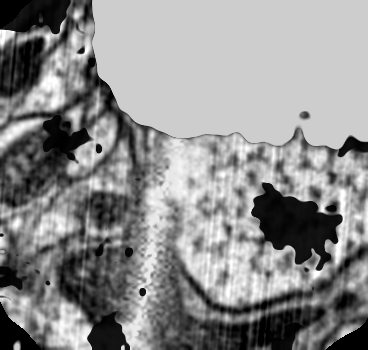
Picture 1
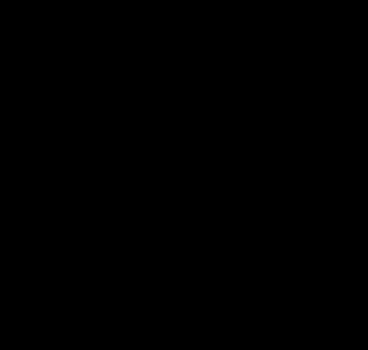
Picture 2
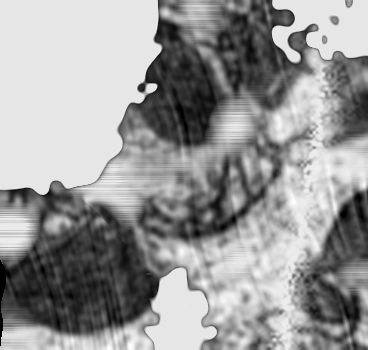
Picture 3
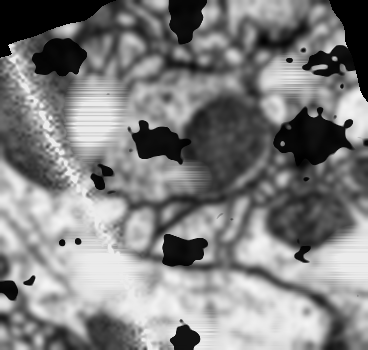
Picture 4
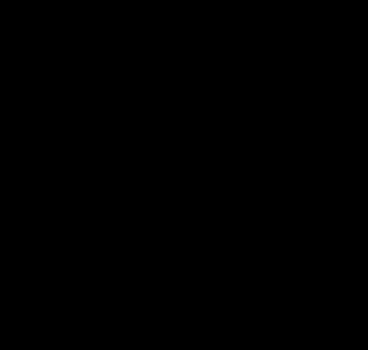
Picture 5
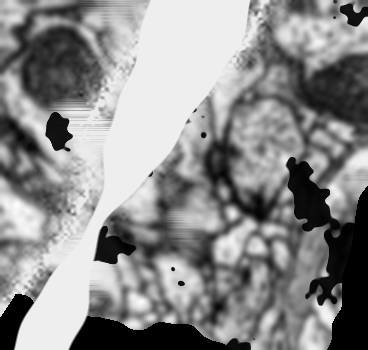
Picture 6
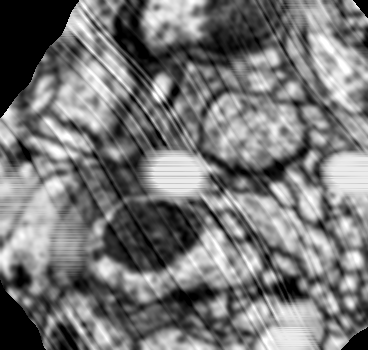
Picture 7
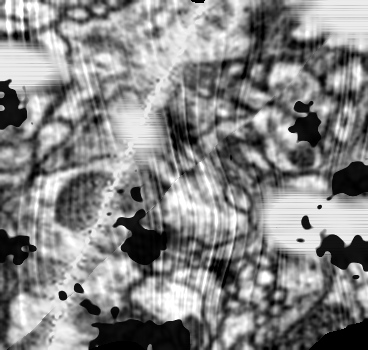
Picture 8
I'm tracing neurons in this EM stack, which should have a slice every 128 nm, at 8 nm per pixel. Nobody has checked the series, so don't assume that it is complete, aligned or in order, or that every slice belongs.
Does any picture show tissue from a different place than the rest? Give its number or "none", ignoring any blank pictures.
1

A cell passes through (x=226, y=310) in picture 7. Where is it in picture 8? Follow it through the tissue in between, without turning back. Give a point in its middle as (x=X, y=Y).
(x=164, y=264)

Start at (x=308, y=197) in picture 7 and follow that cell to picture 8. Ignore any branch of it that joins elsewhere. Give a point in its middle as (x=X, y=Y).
(x=293, y=154)

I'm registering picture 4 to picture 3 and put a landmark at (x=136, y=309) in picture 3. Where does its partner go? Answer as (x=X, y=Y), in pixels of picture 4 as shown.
(x=43, y=176)

